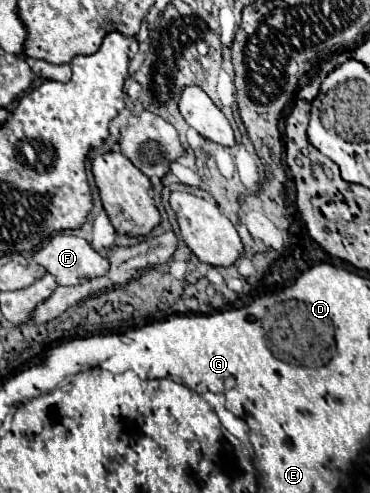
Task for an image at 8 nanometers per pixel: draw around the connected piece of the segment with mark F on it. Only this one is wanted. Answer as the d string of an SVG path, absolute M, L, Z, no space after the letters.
M55 234L33 260L41 264L59 284L79 284L87 278L103 276L109 270L109 260L93 250L93 246L77 236Z

